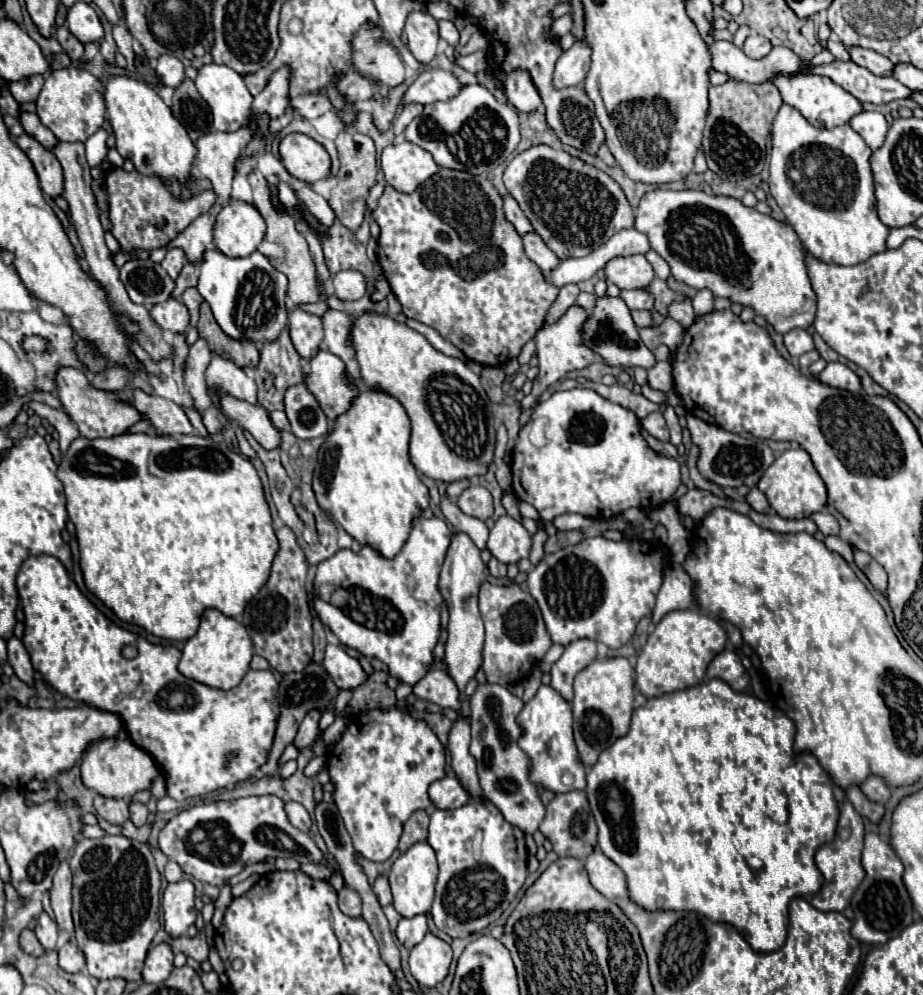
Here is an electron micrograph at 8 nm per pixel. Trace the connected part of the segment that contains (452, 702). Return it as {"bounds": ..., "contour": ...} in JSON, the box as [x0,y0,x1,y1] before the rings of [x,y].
{"bounds":[413,671,459,709],"contour":[[[427,671],[417,685],[413,685],[413,695],[423,701],[431,701],[439,707],[459,709],[459,689],[453,683],[453,679],[447,675],[447,671]]]}

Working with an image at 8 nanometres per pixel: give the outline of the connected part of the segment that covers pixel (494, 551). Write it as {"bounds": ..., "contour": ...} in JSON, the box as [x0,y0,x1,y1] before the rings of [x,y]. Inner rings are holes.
{"bounds":[487,515,531,563],"contour":[[[503,515],[491,529],[487,547],[491,555],[497,557],[501,563],[517,563],[519,559],[529,557],[531,535],[519,521],[509,515]]]}

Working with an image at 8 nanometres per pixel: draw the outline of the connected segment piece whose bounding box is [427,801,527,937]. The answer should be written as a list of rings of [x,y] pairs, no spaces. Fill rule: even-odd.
[[[467,803],[455,811],[439,811],[435,809],[431,813],[431,825],[429,825],[429,839],[427,843],[435,849],[437,861],[439,861],[439,879],[435,887],[435,901],[433,901],[433,921],[435,925],[445,931],[449,937],[467,937],[471,933],[479,933],[483,927],[499,919],[499,915],[507,909],[507,905],[515,899],[517,891],[523,887],[527,877],[527,847],[525,847],[525,835],[515,825],[509,825],[505,817],[501,817],[501,811],[493,803]],[[477,867],[491,867],[505,883],[503,893],[503,905],[497,905],[495,909],[481,915],[481,919],[467,919],[459,921],[455,915],[451,915],[443,903],[443,897],[447,893],[449,881],[469,869]]]

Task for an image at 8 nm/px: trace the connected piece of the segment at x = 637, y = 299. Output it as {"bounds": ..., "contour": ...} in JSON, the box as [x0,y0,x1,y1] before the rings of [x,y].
{"bounds":[619,289,653,311],"contour":[[[635,289],[635,291],[621,291],[619,299],[625,301],[629,311],[635,309],[653,309],[653,297],[647,289]]]}

